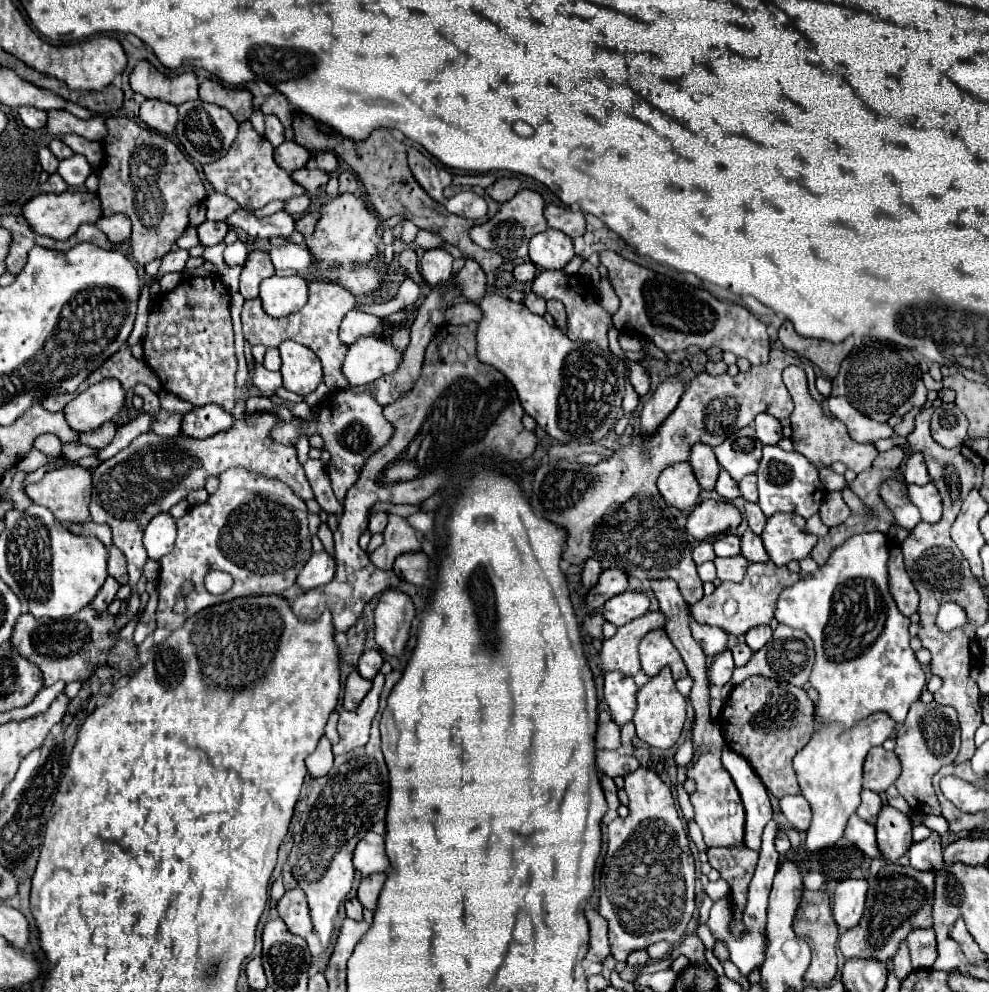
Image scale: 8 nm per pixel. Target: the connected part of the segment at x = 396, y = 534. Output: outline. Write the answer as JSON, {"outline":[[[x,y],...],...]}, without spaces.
{"outline":[[[389,515],[389,523],[385,527],[385,541],[379,549],[369,553],[369,559],[375,567],[383,571],[391,571],[395,557],[421,549],[421,537],[415,527],[409,525],[405,517]]]}

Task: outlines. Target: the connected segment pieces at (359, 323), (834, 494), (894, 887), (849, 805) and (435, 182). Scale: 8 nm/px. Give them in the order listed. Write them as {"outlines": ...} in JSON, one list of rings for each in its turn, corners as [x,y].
{"outlines":[[[[351,309],[341,323],[339,329],[339,339],[347,345],[351,345],[357,337],[367,335],[367,333],[377,333],[381,329],[381,317],[371,315],[371,313],[363,313],[359,309]]],[[[829,491],[821,503],[819,513],[821,513],[821,519],[827,527],[835,527],[851,515],[851,509],[845,505],[839,491]]],[[[887,863],[875,877],[869,877],[863,917],[859,925],[843,931],[839,937],[839,949],[845,959],[871,957],[877,961],[889,961],[891,957],[895,957],[899,943],[911,931],[931,927],[933,879],[935,873],[919,873],[917,869],[911,869],[911,865],[903,867],[899,863]]],[[[873,713],[847,731],[841,729],[839,725],[819,727],[811,737],[811,741],[793,757],[793,769],[799,779],[801,795],[809,801],[813,811],[813,821],[805,833],[803,847],[795,853],[795,859],[799,863],[821,849],[835,845],[843,837],[849,817],[859,807],[865,755],[869,753],[871,747],[883,745],[883,741],[893,733],[893,729],[895,721],[885,713]]],[[[409,149],[409,165],[419,181],[419,185],[439,203],[443,203],[443,189],[447,185],[483,185],[483,175],[455,175],[449,173],[445,167],[431,163],[429,157],[425,157],[417,149]]]]}

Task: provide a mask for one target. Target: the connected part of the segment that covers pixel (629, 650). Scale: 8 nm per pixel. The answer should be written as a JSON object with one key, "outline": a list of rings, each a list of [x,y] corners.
{"outline":[[[645,613],[639,619],[633,619],[631,623],[617,629],[617,633],[611,639],[603,641],[603,649],[599,653],[601,669],[603,673],[619,671],[627,677],[635,675],[639,669],[635,669],[635,659],[639,659],[637,645],[645,637],[647,631],[665,627],[665,617],[657,613]]]}

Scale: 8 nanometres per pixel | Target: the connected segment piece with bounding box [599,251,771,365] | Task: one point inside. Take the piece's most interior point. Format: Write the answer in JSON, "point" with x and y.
{"point":[674,315]}

